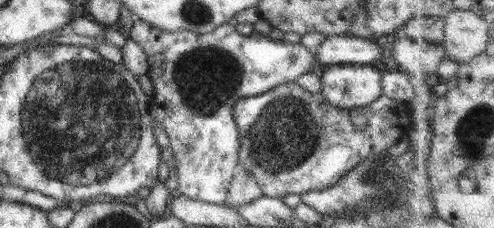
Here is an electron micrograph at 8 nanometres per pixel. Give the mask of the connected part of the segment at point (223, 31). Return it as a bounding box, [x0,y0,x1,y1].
[128,19,317,204]

